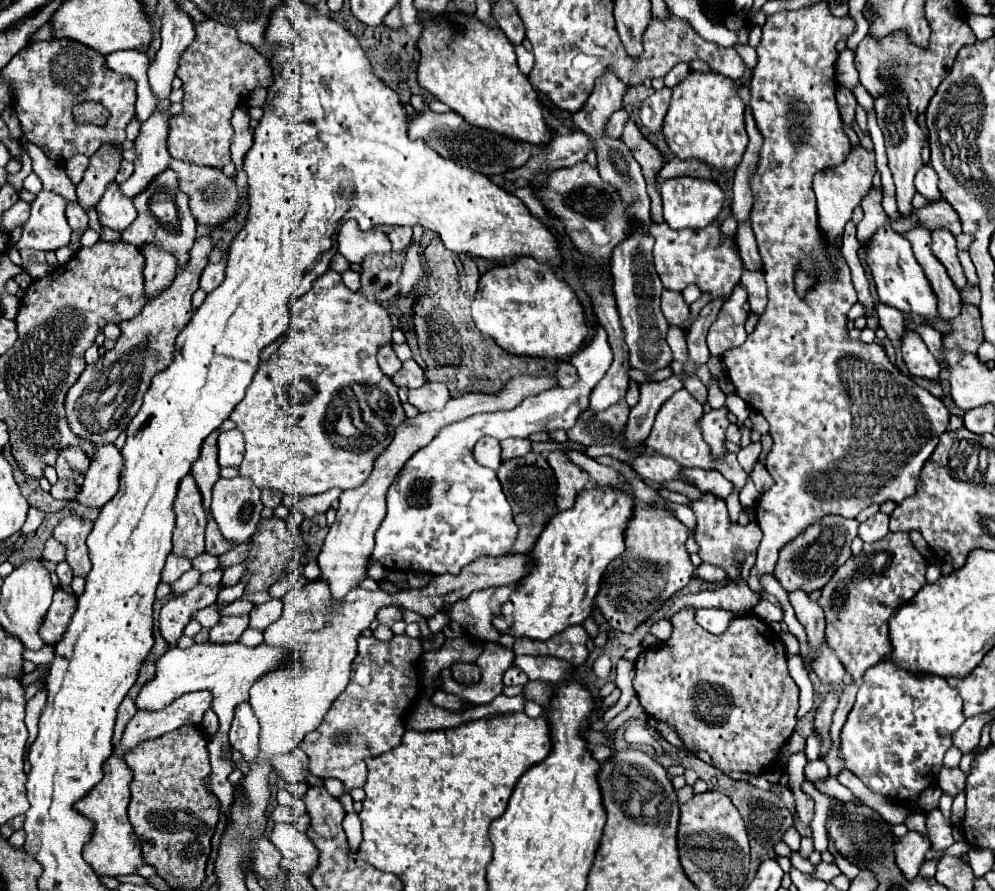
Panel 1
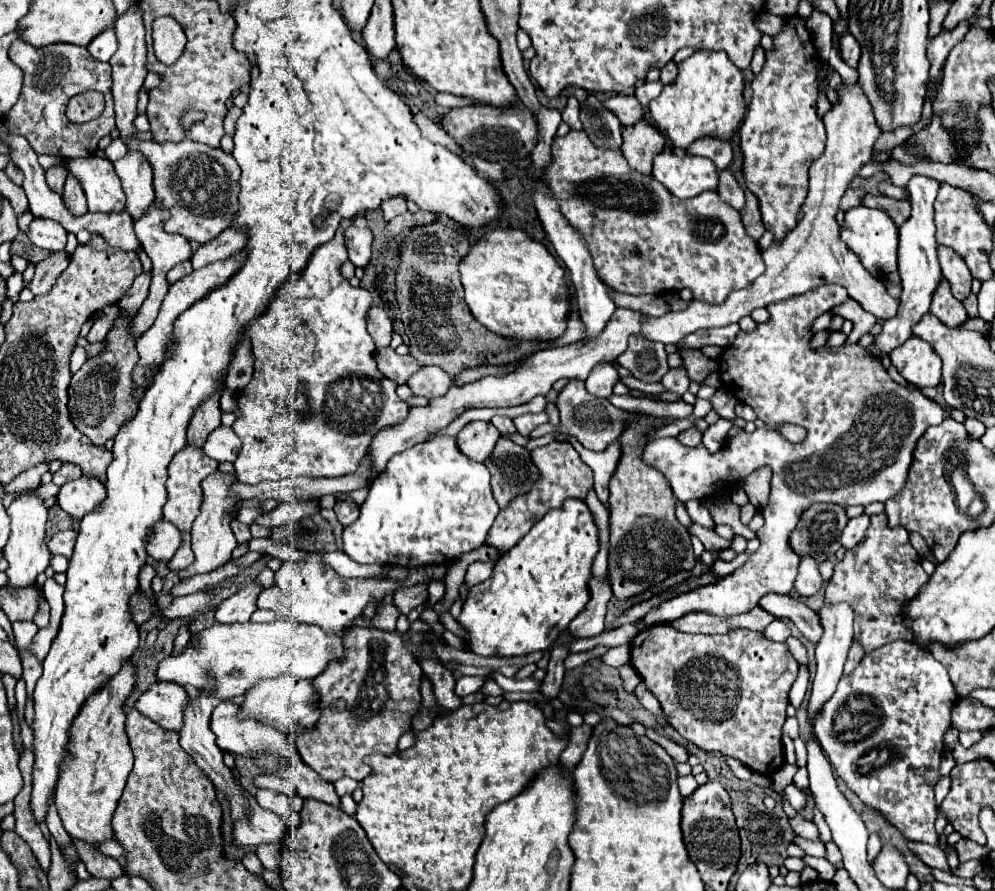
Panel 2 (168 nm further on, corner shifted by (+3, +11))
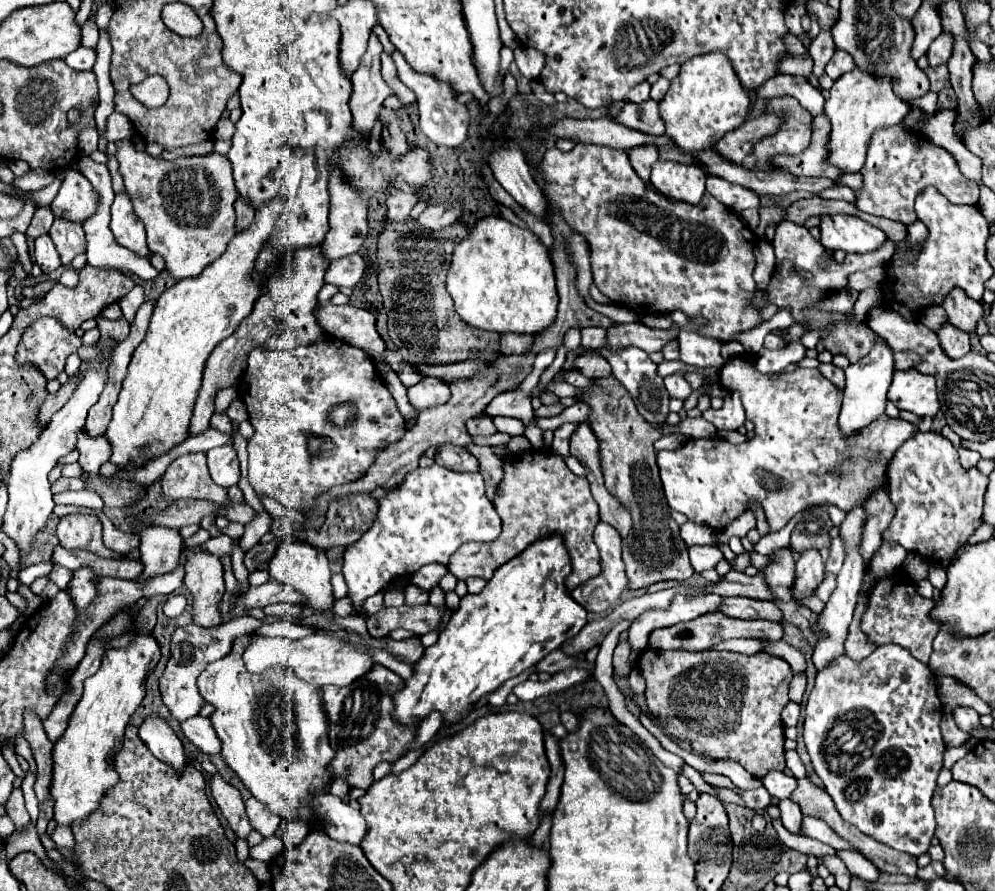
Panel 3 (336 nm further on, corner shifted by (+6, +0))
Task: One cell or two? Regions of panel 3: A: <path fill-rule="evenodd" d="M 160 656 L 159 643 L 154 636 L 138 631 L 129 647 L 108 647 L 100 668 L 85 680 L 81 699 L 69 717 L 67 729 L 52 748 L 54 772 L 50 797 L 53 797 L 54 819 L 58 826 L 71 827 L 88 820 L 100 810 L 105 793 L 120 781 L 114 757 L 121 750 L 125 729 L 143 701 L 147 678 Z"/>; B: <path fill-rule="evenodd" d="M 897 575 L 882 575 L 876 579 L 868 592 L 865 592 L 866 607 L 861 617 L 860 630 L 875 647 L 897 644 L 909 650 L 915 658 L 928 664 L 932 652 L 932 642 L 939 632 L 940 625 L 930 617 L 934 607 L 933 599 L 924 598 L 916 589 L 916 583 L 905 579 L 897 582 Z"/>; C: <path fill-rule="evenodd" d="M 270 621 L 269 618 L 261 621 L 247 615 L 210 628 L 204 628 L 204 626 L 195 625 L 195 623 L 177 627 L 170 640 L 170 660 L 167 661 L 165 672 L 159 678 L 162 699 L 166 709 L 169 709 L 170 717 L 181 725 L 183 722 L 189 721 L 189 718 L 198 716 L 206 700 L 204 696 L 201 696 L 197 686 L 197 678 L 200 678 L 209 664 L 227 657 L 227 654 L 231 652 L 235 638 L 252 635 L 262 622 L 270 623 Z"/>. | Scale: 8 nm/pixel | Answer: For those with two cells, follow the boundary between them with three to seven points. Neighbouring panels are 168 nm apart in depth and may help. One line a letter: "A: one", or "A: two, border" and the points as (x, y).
A: one
B: one
C: one

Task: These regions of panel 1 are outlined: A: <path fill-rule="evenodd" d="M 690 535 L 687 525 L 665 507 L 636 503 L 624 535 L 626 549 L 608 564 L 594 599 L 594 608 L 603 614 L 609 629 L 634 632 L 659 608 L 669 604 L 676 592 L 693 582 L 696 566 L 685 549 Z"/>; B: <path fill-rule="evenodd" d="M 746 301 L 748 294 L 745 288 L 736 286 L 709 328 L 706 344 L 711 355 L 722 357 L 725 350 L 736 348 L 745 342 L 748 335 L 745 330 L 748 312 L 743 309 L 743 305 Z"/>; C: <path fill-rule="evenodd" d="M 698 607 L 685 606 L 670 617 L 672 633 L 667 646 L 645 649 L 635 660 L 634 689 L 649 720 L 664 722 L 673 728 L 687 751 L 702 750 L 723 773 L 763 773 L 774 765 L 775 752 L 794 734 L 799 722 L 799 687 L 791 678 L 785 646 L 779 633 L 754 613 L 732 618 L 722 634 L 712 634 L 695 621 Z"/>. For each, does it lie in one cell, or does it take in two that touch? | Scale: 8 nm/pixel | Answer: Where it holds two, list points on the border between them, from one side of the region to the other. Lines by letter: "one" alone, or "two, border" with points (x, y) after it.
A: one
B: one
C: one

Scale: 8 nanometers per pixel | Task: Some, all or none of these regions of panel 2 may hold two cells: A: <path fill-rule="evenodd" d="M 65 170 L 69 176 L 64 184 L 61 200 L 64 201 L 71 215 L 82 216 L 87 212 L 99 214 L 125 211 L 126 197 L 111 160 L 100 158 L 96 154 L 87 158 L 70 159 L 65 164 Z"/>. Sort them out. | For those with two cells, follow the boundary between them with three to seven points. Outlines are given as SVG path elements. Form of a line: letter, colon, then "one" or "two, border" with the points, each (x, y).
A: two, border (69, 175), (71, 174), (77, 180), (86, 199), (88, 211)

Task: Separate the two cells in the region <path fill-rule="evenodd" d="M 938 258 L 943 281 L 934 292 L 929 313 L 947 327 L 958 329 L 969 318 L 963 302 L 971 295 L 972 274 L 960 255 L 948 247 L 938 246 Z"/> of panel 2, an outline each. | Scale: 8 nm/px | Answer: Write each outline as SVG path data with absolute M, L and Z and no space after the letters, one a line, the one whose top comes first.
M938 246L938 258L943 279L950 284L952 295L964 302L971 295L972 274L960 255L948 247Z
M946 279L941 281L938 290L934 292L929 313L952 329L958 329L969 318L963 302L952 295L950 284Z

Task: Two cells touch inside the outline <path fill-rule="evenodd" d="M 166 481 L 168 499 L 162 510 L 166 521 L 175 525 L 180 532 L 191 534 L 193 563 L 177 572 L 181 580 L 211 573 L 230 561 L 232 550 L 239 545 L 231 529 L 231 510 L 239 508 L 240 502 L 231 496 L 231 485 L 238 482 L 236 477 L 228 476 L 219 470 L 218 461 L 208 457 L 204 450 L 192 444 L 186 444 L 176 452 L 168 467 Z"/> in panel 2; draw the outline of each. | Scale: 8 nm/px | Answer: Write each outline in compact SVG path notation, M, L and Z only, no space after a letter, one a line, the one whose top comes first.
M186 444L181 451L176 452L169 463L169 477L166 481L168 499L162 510L162 516L166 521L175 525L180 532L191 532L192 522L199 515L203 501L201 483L206 477L216 473L216 470L219 470L218 461L208 457L203 449L192 444Z
M216 470L216 473L206 477L202 481L201 486L203 490L203 501L200 507L200 513L192 522L191 529L191 548L193 551L193 563L189 564L186 569L182 569L177 572L177 577L181 580L190 579L190 577L201 575L205 573L211 573L220 567L223 567L225 563L230 561L232 557L232 550L239 545L239 541L235 539L235 535L231 529L231 510L233 508L239 508L240 502L235 499L235 496L231 496L231 485L238 482L236 477L228 476L220 470Z

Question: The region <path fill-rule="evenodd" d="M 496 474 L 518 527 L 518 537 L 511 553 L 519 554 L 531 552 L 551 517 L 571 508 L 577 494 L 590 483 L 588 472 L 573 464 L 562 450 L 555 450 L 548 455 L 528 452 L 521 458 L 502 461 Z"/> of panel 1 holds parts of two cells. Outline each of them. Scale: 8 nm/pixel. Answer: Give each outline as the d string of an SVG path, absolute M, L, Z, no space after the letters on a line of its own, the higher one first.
M555 450L546 455L557 481L556 505L559 511L568 510L581 490L588 487L590 478L587 471L571 462L564 451Z
M528 452L521 458L502 461L496 471L500 486L511 505L513 519L518 527L518 537L511 553L529 553L535 547L539 535L543 533L551 517L560 512L556 505L557 481L546 455Z

